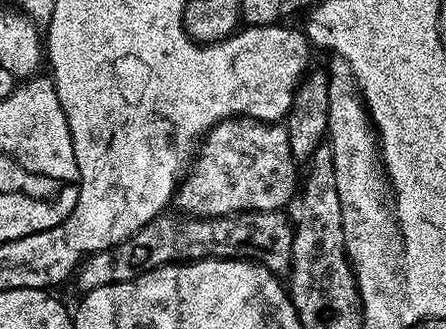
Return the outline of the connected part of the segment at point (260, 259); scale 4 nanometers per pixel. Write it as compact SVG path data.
M283 210L243 211L217 219L189 217L183 213L168 214L161 213L142 225L142 229L138 229L138 233L125 243L91 252L74 275L74 284L80 293L93 291L102 285L130 281L142 273L171 263L193 263L199 259L251 259L273 273L284 273L291 268L293 224Z

